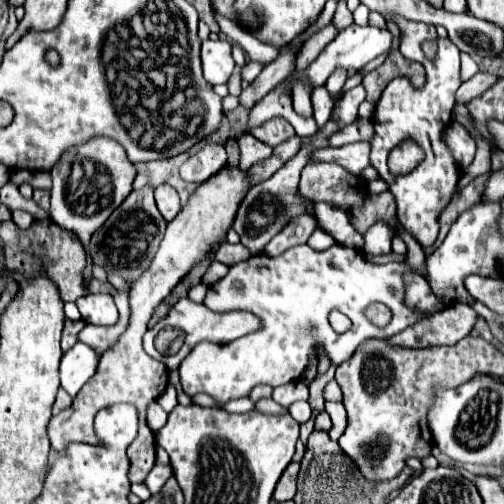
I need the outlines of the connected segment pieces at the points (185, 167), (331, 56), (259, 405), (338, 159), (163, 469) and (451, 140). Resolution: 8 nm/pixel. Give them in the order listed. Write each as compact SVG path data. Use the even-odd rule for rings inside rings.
M209 143L181 165L179 175L187 183L203 183L217 171L221 171L225 165L227 165L225 147L221 143Z
M351 25L351 27L347 27L345 31L341 31L341 33L321 51L321 55L311 63L311 67L309 67L307 71L295 73L295 75L293 75L293 83L295 83L297 79L301 79L301 77L309 77L313 87L325 85L327 77L329 77L337 67L343 67L343 69L361 69L363 65L367 65L369 61L373 61L377 55L389 53L391 43L393 43L393 35L389 33L389 29L379 29L379 27L371 27L371 25L365 25L365 27Z
M263 398L259 400L256 403L255 408L259 412L264 413L264 414L281 415L288 412L287 409L284 410L284 408L280 406L279 404L277 404L275 401L273 401L272 398Z
M359 141L359 143L351 143L351 145L343 145L343 147L319 149L319 151L313 153L311 159L337 163L337 165L349 169L353 175L359 175L371 163L369 161L369 151L371 151L369 141Z
M155 465L153 469L151 469L151 473L147 475L147 479L145 479L145 485L149 487L149 491L151 491L151 495L157 495L159 491L161 491L161 487L163 487L163 483L167 481L167 477L171 475L171 467L169 465Z
M451 123L447 129L447 145L457 161L457 165L461 169L465 169L467 165L471 165L473 155L475 155L475 141L469 135L469 131L459 125L459 123Z

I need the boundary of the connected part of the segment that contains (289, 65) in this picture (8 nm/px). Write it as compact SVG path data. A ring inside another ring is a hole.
M283 47L279 57L271 65L267 65L247 89L241 91L239 103L251 109L257 101L261 101L275 85L279 85L293 71L295 71L295 57L289 51L289 47Z

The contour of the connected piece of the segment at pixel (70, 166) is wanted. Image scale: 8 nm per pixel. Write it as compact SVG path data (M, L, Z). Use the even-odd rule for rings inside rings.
M95 137L85 145L63 153L57 165L51 169L51 175L51 219L59 227L75 231L83 245L87 245L93 231L99 229L133 191L133 179L137 171L117 141L109 137Z

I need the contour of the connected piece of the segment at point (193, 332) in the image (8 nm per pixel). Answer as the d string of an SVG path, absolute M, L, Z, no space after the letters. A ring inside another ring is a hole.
M179 299L173 307L171 307L171 311L169 311L169 315L163 319L163 321L159 321L153 329L149 329L147 333L145 333L145 337L143 337L143 347L145 347L145 351L147 351L147 355L151 355L151 357L155 357L155 359L159 359L159 361L163 361L169 369L177 369L179 367L179 363L185 359L185 355L197 345L197 343L201 343L201 341L217 341L217 343L229 343L229 341L233 341L233 339L237 339L237 337L243 337L243 335L247 335L247 333L251 333L251 331L255 331L255 329L259 329L261 327L261 321L253 315L253 313L247 313L247 311L231 311L231 313L213 313L211 309L207 309L203 303L193 303L191 299ZM167 325L171 325L171 327L179 327L179 329L183 329L185 333L187 333L187 337L185 337L185 343L183 343L183 347L179 349L179 353L177 355L173 355L173 357L163 357L157 349L155 349L155 345L153 345L153 339L155 339L155 335L163 329L163 327L167 327Z

